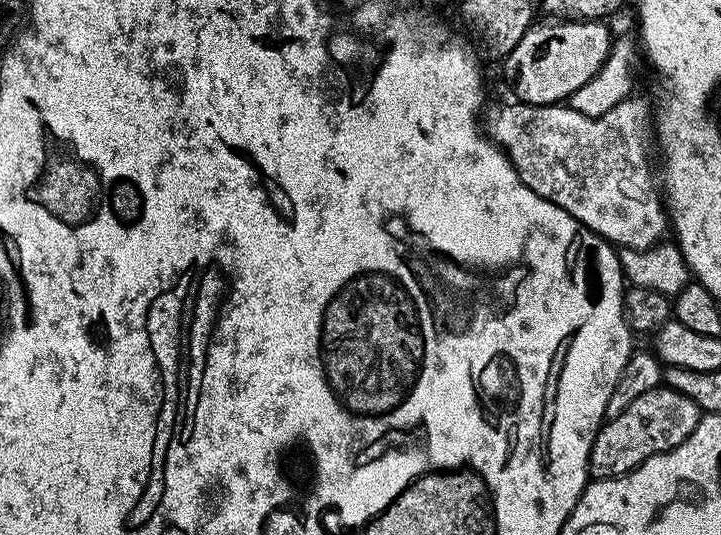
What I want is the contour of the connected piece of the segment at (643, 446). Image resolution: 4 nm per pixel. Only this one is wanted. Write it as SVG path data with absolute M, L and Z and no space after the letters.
M661 386L638 394L618 418L607 418L594 438L588 471L592 480L609 480L633 472L646 458L674 450L694 434L702 413L696 403L678 390Z

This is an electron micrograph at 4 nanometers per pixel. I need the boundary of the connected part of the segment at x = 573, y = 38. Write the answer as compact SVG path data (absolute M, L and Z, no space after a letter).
M540 18L528 27L526 34L522 34L522 42L510 50L508 56L503 57L504 76L512 87L512 92L521 104L559 104L567 101L574 94L598 74L598 70L608 61L608 53L612 50L613 33L608 33L607 23L599 19L574 20L571 18Z

